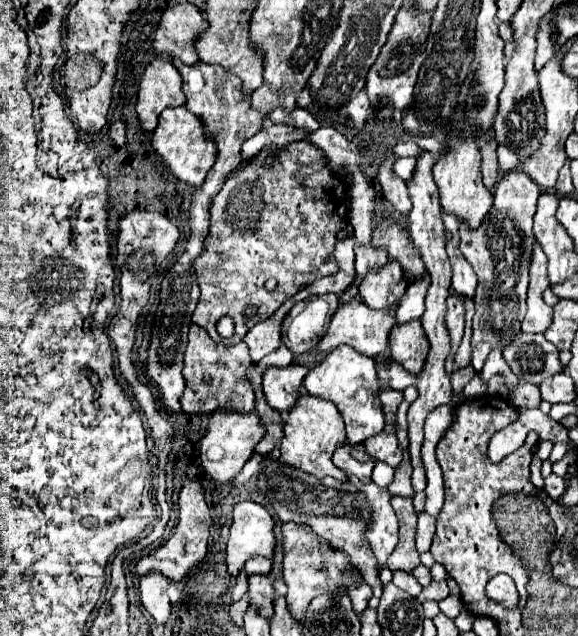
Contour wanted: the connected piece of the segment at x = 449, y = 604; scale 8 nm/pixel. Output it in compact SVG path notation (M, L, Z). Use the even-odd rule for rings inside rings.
M448 596L448 598L440 600L440 610L442 610L448 618L454 620L456 616L460 614L460 610L462 610L462 600L460 600L458 596Z

